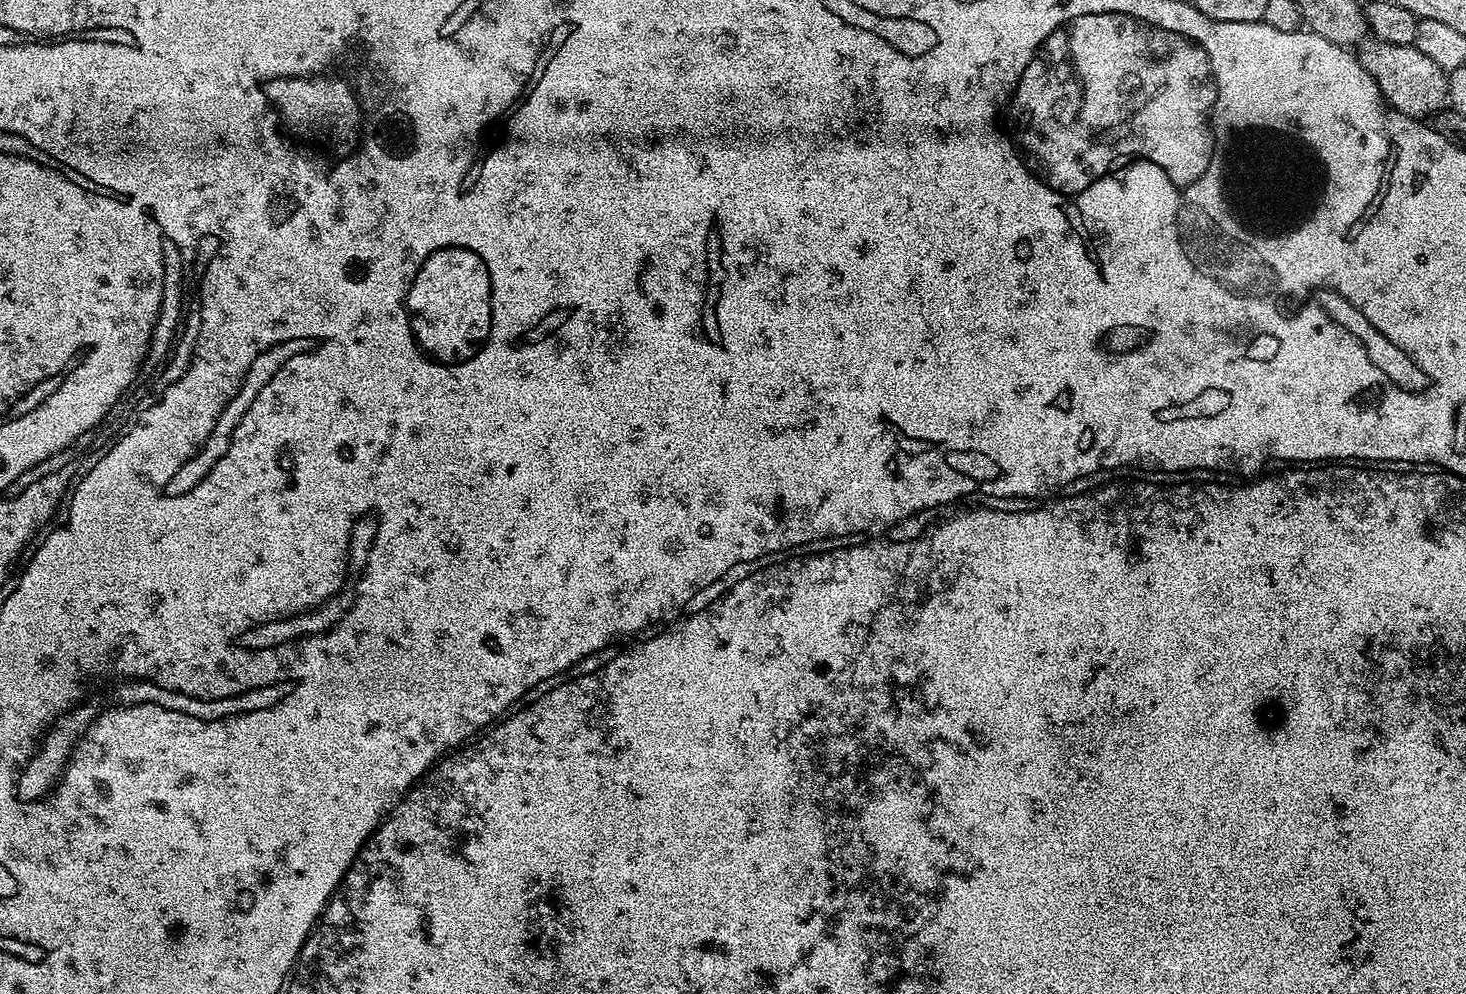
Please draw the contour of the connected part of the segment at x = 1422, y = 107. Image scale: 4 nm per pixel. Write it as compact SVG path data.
M1368 38L1359 45L1358 59L1366 74L1374 78L1380 95L1402 114L1432 118L1448 104L1448 78L1445 68L1438 66L1438 62L1431 58L1426 58L1426 54L1422 54L1422 50L1415 46L1394 46L1390 42Z

